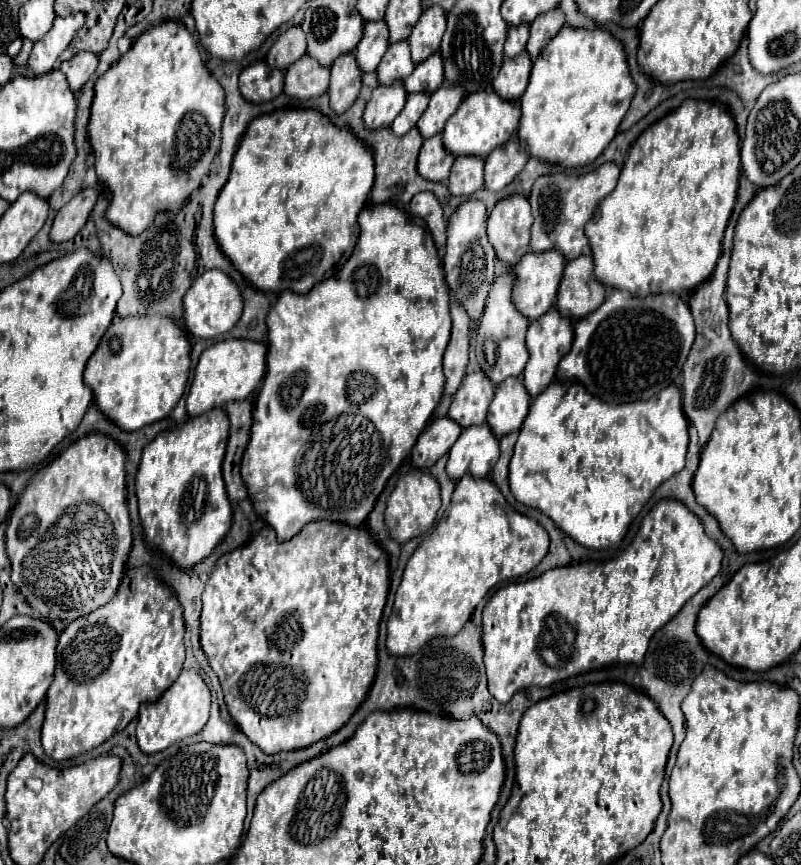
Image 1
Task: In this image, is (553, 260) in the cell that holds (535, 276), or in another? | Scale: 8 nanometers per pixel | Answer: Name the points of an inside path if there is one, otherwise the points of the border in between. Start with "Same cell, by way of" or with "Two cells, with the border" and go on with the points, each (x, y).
Same cell, by way of (544, 269)

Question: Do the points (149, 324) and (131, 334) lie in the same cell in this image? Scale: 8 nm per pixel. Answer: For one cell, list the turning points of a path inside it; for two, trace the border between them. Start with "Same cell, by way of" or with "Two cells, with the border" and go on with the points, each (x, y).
Same cell, by way of (138, 328)

